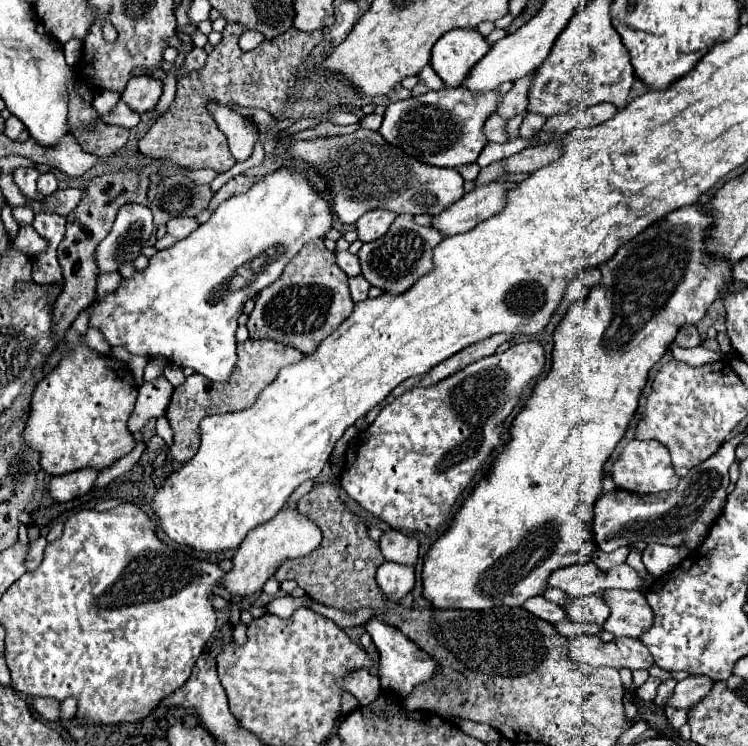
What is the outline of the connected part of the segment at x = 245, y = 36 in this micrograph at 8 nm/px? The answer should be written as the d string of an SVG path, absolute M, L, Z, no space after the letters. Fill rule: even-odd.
M244 31L240 37L240 49L244 51L252 51L254 47L258 47L264 41L264 35L260 35L258 31Z

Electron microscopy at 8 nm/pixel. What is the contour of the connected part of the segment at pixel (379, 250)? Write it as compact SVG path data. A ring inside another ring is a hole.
M398 215L386 235L362 245L362 249L358 251L358 259L362 265L362 277L368 279L370 285L380 287L388 293L404 293L422 275L432 271L432 249L442 239L444 237L436 233L432 227L416 225L412 221L412 215Z

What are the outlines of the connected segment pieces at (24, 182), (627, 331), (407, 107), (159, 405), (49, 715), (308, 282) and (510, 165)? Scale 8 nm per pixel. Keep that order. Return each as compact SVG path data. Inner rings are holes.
M20 167L20 169L16 169L14 171L14 183L16 185L20 185L20 191L28 197L28 199L42 199L42 195L36 191L36 179L38 179L38 169L34 169L34 167L28 167L28 169L24 169L24 167Z
M690 205L690 207L682 207L672 211L670 215L666 215L662 221L654 223L652 227L644 229L638 237L634 237L632 241L628 241L626 245L622 245L616 255L600 265L602 271L602 283L604 285L596 285L588 299L574 303L566 317L560 321L560 325L554 331L554 351L552 351L552 369L550 373L538 381L538 385L534 387L532 397L526 401L526 407L516 415L514 423L512 423L512 441L506 445L506 449L496 457L488 477L484 477L478 487L472 491L472 495L464 501L464 505L460 507L460 511L456 513L450 529L428 549L426 557L424 557L424 567L422 567L422 595L424 599L428 599L434 607L440 609L470 609L470 611L482 611L482 609L490 609L490 607L518 607L522 605L526 599L542 595L548 587L548 577L552 571L568 567L568 565L576 565L576 563L588 563L592 559L592 553L596 551L590 527L592 527L592 517L594 517L594 503L598 499L598 495L602 493L602 475L604 475L604 463L610 459L616 443L624 437L626 427L638 407L638 397L646 385L646 377L648 371L652 369L652 365L656 365L662 355L668 351L668 345L674 341L680 325L684 323L698 323L706 309L714 303L714 299L718 297L720 287L732 279L732 269L728 267L728 263L724 261L712 261L712 267L704 267L702 265L702 249L704 249L704 233L708 231L712 219L702 211L702 205Z
M466 87L456 89L440 89L440 91L428 91L418 97L410 97L404 101L390 103L384 113L384 125L382 137L402 147L408 155L412 155L418 161L424 161L428 165L436 167L460 167L474 163L488 143L482 127L490 113L496 111L498 93L496 91L484 91L480 95L468 91Z
M162 375L152 383L144 383L138 391L138 401L136 401L136 409L132 413L132 417L128 419L128 429L132 433L140 431L144 427L144 423L152 417L164 417L166 407L170 403L172 397L172 383Z
M32 697L32 707L48 721L60 721L60 701L52 697Z
M314 239L284 267L284 275L276 283L260 291L248 319L248 331L252 339L272 339L308 355L316 351L322 339L338 329L352 309L354 301L348 291L348 275L336 265L334 253L324 247L324 239Z
M550 143L546 147L528 147L528 149L522 149L520 153L508 157L508 159L502 159L502 165L506 169L506 173L514 173L514 175L520 175L520 173L532 173L552 161L556 161L560 157L560 145L558 143Z

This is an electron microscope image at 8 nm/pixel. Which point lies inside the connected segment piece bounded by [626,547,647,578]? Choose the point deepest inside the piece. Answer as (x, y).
(634, 559)

